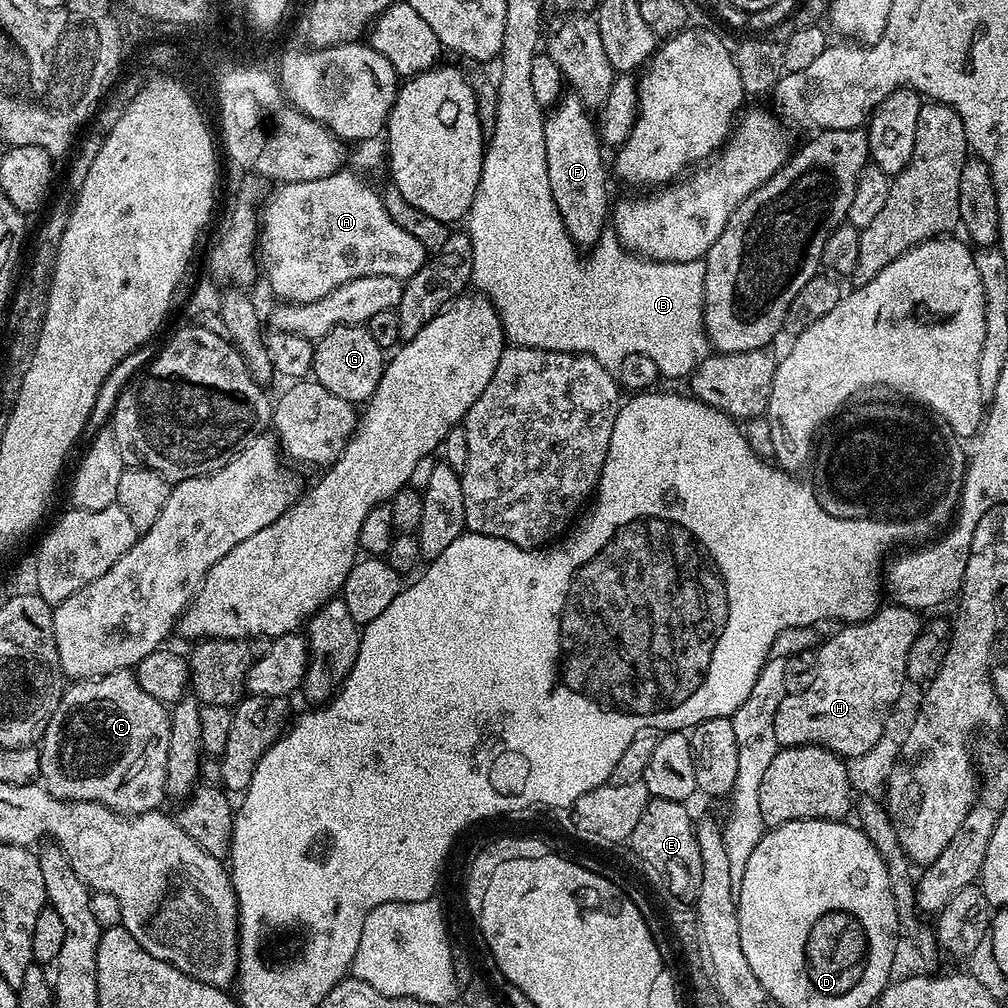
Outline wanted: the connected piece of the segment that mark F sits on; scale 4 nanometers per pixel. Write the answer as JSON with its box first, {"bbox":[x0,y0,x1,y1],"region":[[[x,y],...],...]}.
{"bbox":[544,94,610,250],"region":[[[565,94],[552,105],[550,111],[544,118],[544,137],[546,138],[546,178],[550,178],[550,194],[554,194],[554,206],[558,206],[558,214],[562,214],[562,222],[566,226],[566,230],[570,234],[572,241],[576,243],[577,248],[581,250],[590,250],[600,241],[600,235],[605,232],[610,224],[610,200],[608,204],[608,176],[610,180],[610,172],[604,169],[604,156],[602,145],[600,142],[600,134],[597,125],[594,123],[593,113],[583,104],[574,94]]]}

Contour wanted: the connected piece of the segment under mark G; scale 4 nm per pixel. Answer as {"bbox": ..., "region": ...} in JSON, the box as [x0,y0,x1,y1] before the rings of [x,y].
{"bbox":[311,325,385,402],"region":[[[338,325],[315,341],[311,375],[322,386],[326,386],[330,394],[338,394],[338,398],[367,402],[376,393],[385,363],[385,349],[380,348],[378,342],[374,342],[374,338],[370,338],[365,325]]]}

